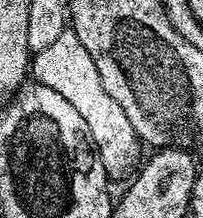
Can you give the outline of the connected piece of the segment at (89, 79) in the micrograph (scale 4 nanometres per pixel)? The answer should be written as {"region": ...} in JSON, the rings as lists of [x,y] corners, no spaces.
{"region":[[[71,28],[64,30],[62,36],[58,36],[58,40],[50,44],[50,48],[42,48],[42,52],[34,55],[30,62],[30,74],[35,81],[46,84],[48,88],[54,88],[54,92],[64,96],[77,109],[90,128],[92,142],[96,145],[103,170],[109,179],[116,180],[137,165],[136,157],[139,156],[140,150],[142,151],[140,138],[134,132],[126,112],[106,92],[94,60],[88,58],[86,48],[82,48],[78,36]]]}

